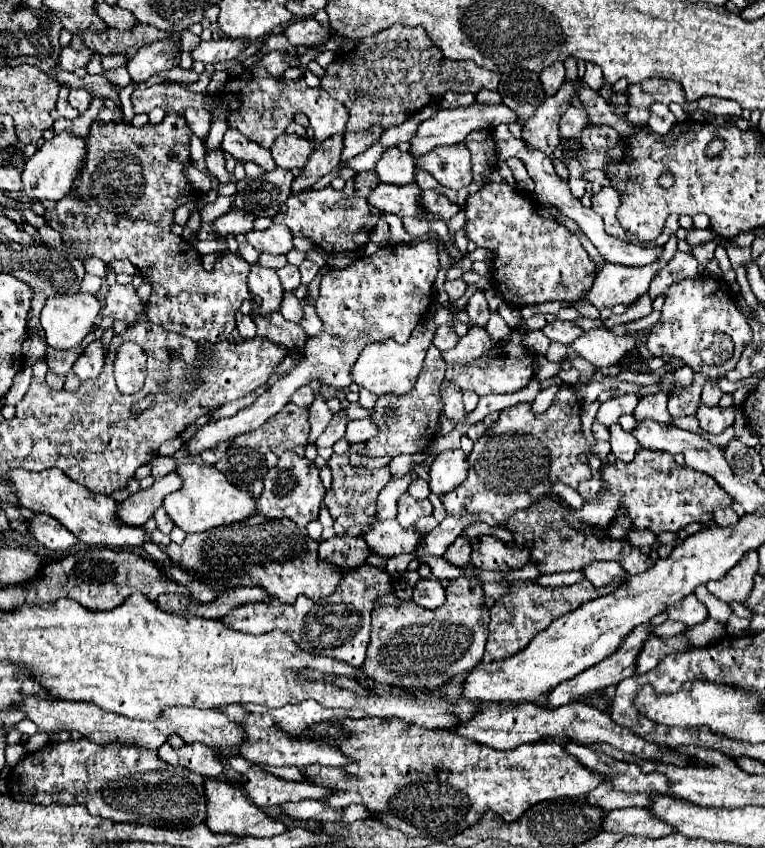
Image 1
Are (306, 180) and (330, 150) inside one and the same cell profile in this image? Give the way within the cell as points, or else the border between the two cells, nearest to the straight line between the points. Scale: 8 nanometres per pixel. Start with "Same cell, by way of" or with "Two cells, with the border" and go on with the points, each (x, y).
Same cell, by way of (309, 180), (313, 168)

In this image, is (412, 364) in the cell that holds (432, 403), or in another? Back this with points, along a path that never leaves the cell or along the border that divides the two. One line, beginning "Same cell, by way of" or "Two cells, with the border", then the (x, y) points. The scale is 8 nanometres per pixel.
Two cells, with the border (378, 395), (387, 393), (402, 395), (409, 392), (411, 387), (414, 387), (422, 371), (428, 348), (433, 343)

